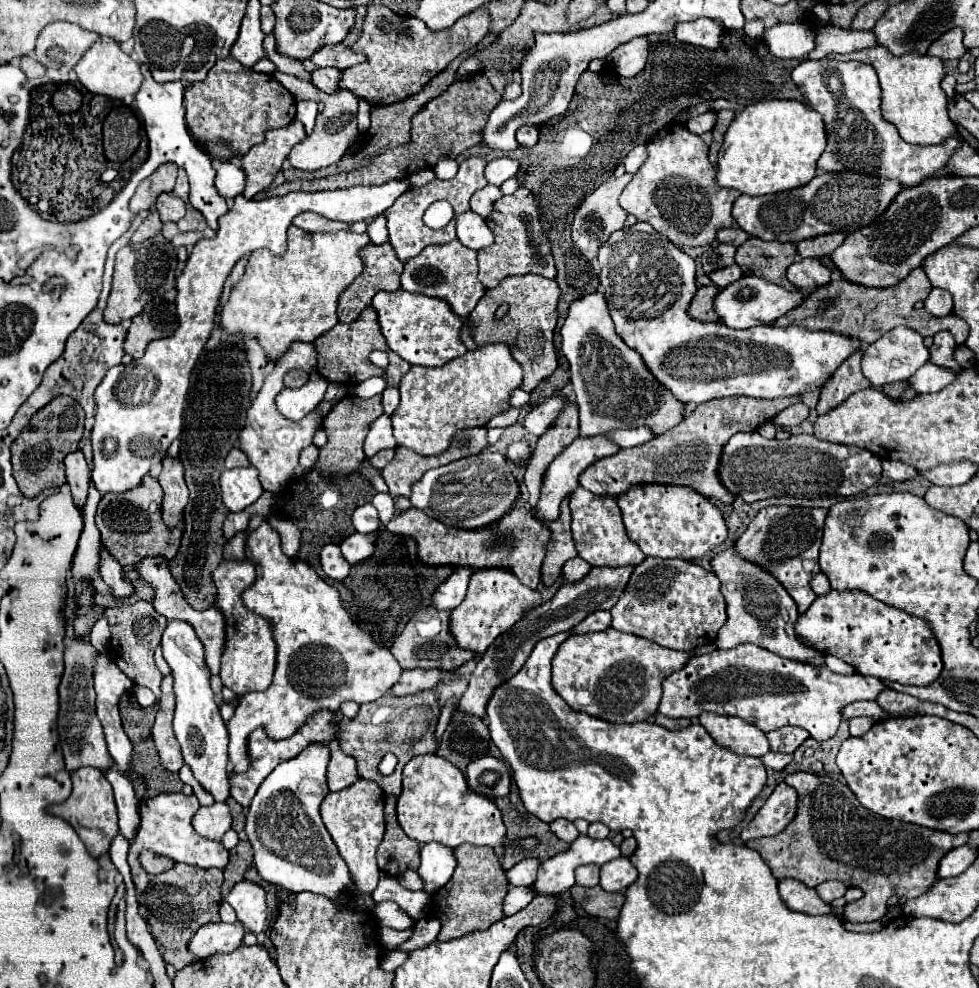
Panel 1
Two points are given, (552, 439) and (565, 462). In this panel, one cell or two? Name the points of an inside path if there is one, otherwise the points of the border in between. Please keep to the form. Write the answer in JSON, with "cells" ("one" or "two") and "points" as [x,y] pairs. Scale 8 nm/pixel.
{"cells":"two","points":[[531,510],[538,506],[543,476],[546,474],[550,463],[560,453],[563,453],[564,449],[571,445],[579,436]]}

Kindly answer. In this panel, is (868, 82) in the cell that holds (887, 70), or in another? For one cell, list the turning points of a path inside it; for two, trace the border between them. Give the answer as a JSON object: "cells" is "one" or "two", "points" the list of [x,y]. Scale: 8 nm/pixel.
{"cells":"two","points":[[831,56],[831,58],[839,60],[861,61],[871,65],[876,70],[881,89],[880,109],[882,117],[897,129]]}

